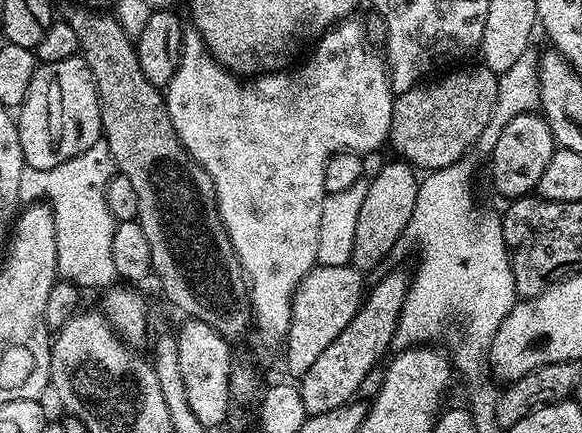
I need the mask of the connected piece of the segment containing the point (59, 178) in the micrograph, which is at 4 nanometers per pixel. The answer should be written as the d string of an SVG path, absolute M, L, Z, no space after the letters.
M103 141L83 153L55 165L55 169L25 167L19 177L19 200L33 205L44 201L53 213L58 252L85 251L85 279L91 286L108 288L117 270L111 261L111 239L115 220L108 207L108 185L115 176L113 158Z

